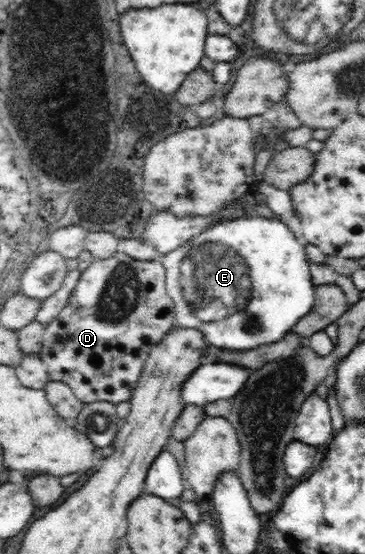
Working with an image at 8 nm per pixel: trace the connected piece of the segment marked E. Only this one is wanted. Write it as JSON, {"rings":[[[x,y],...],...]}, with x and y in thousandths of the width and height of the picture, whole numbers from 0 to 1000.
{"rings":[[[655,392],[584,406],[504,446],[449,462],[455,527],[479,547],[479,578],[490,588],[532,590],[559,603],[570,623],[603,632],[688,632],[784,612],[863,545],[863,514],[833,448],[822,424],[762,395]]]}

